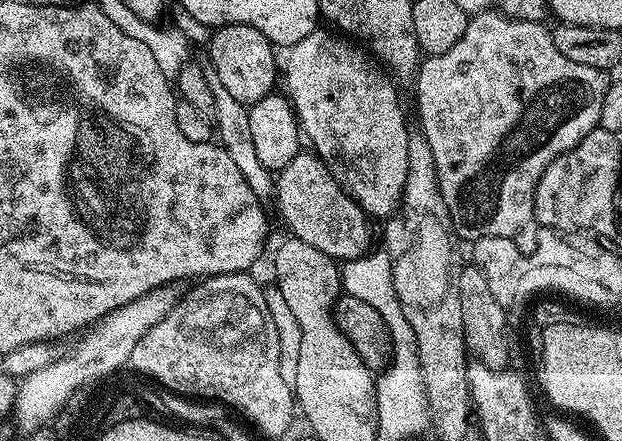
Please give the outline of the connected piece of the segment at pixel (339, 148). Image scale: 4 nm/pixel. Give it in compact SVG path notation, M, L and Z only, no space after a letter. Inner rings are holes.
M319 29L304 37L304 41L296 41L296 45L289 47L285 52L286 59L284 55L284 91L294 107L294 114L298 116L301 134L305 138L307 135L314 146L311 147L313 154L326 164L328 170L333 171L334 178L367 217L385 221L402 202L404 183L408 181L408 145L412 131L406 128L406 115L394 88L395 80L385 70L375 66L371 56L361 46L341 34L333 34Z

